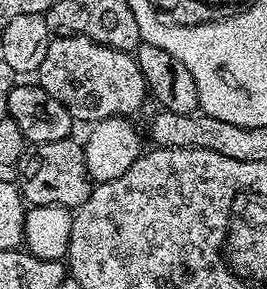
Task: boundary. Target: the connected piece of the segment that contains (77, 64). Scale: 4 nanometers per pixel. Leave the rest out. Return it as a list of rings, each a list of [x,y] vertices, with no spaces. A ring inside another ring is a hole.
[[[61,35],[50,40],[48,52],[37,72],[37,83],[45,89],[45,93],[57,97],[57,101],[69,109],[72,120],[79,122],[80,119],[86,125],[94,125],[101,119],[134,116],[133,113],[142,105],[143,98],[146,100],[149,95],[147,82],[134,54],[109,49],[80,35]]]

